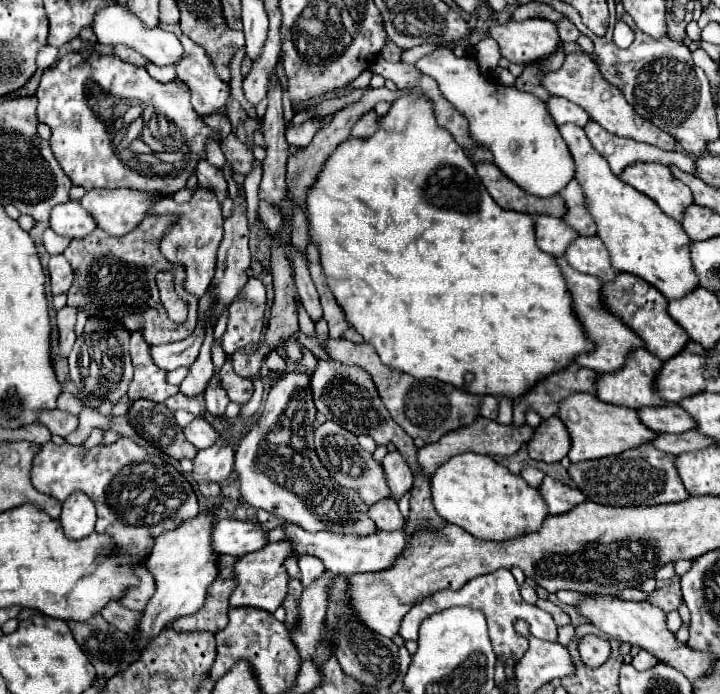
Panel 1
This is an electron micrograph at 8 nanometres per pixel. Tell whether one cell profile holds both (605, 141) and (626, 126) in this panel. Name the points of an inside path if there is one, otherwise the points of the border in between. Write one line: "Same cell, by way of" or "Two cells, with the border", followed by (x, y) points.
Two cells, with the border (591, 121), (597, 122), (597, 124), (600, 124), (611, 134), (630, 138), (635, 140), (635, 142), (652, 144), (664, 151), (675, 151)

